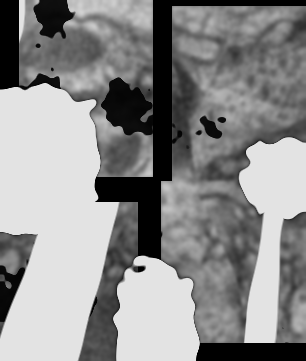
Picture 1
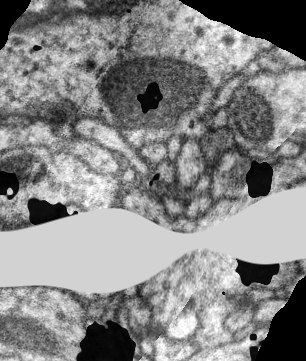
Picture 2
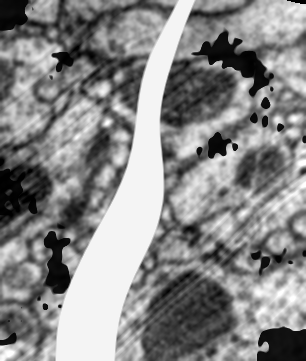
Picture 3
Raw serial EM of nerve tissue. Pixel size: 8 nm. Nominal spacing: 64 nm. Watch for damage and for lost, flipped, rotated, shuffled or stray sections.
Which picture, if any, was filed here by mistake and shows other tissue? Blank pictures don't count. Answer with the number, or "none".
none

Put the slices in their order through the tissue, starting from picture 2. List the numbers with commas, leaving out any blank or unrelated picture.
2, 1, 3

